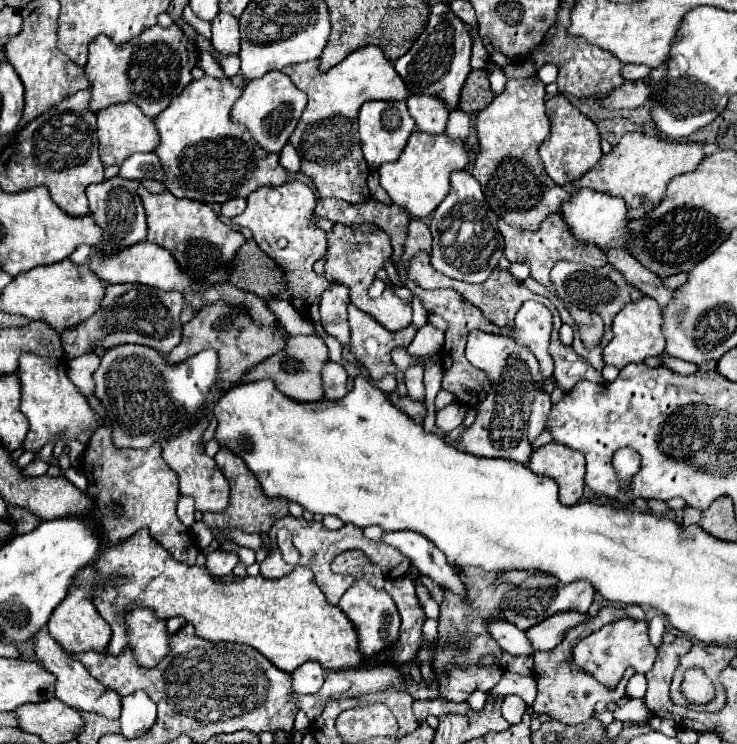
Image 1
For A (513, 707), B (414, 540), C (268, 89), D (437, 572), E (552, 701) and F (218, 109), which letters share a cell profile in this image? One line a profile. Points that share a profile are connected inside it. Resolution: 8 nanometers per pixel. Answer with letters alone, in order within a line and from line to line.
A
B D
C
E
F

